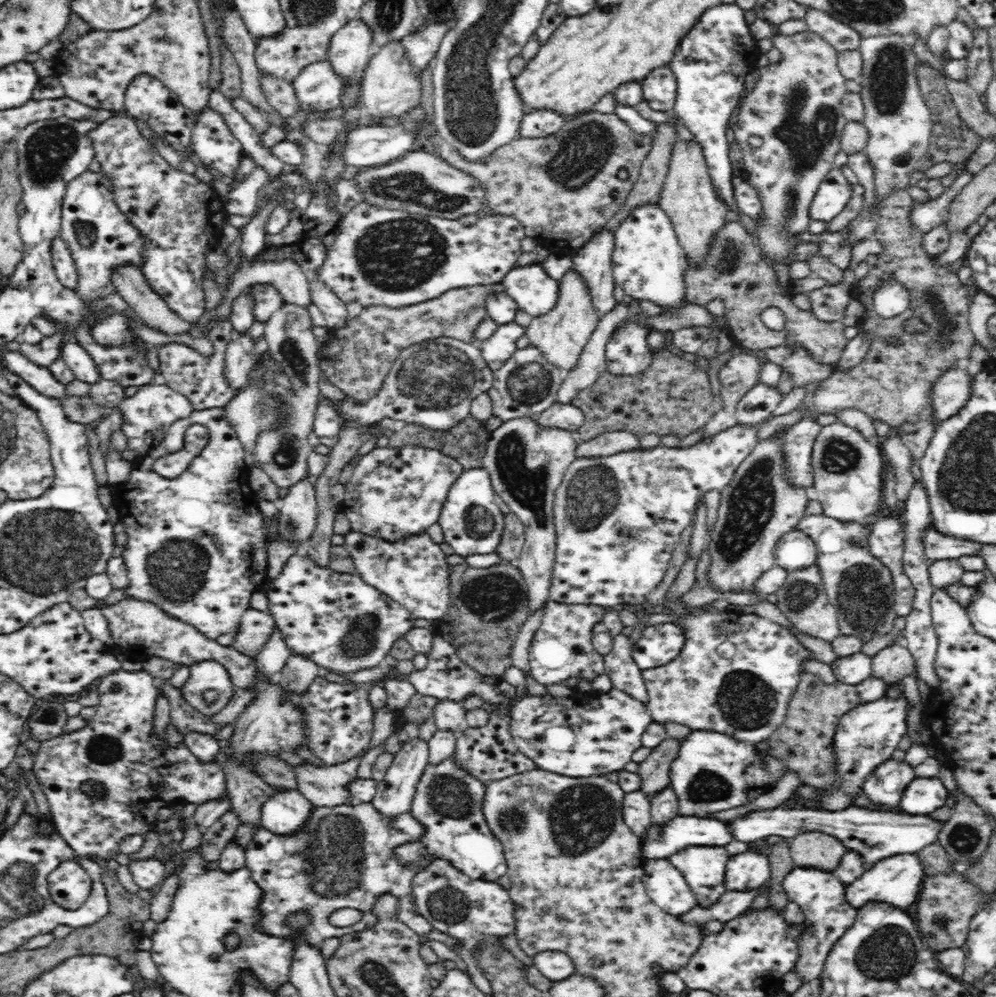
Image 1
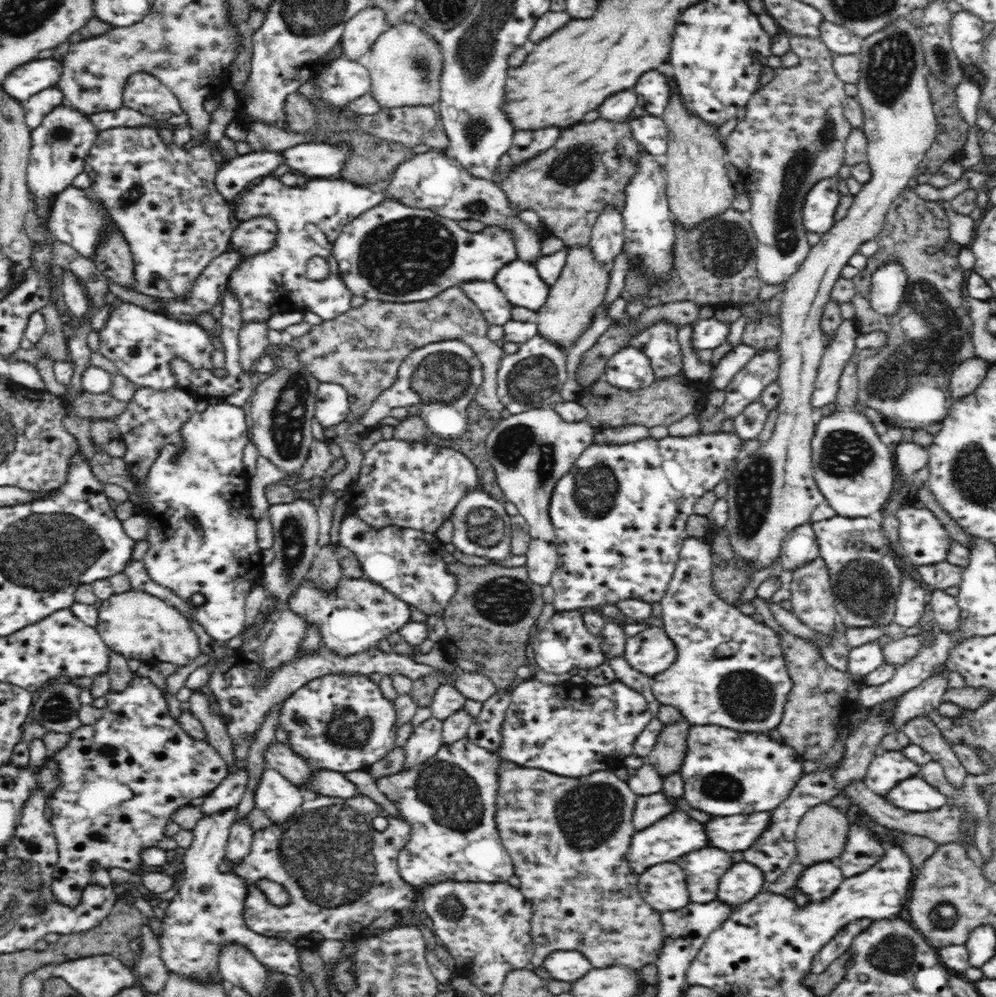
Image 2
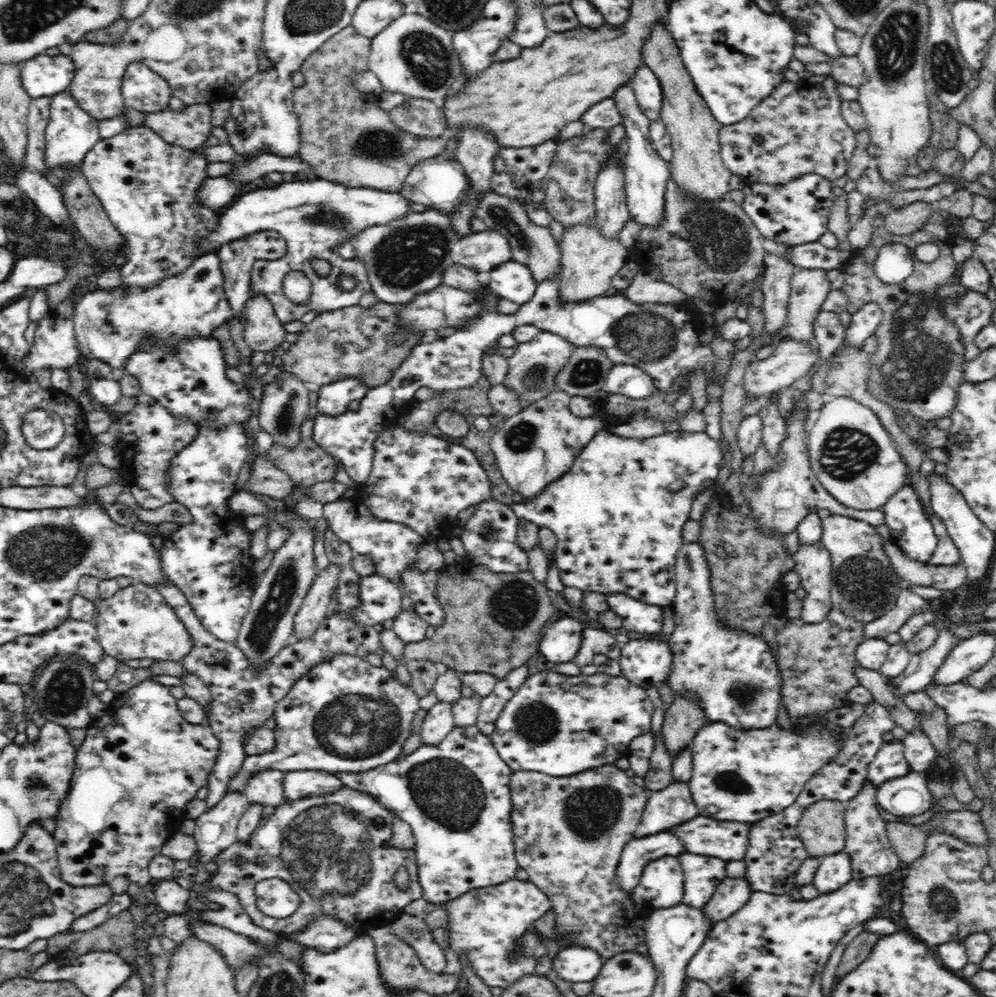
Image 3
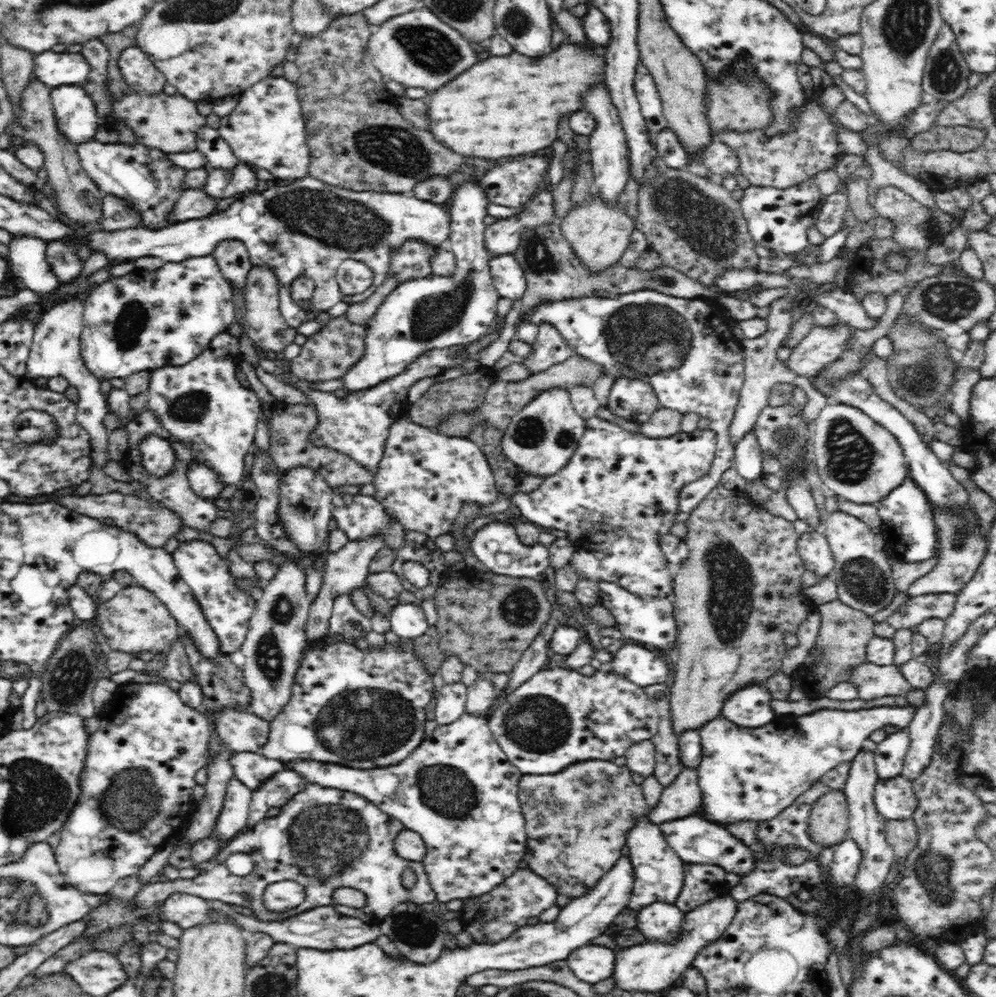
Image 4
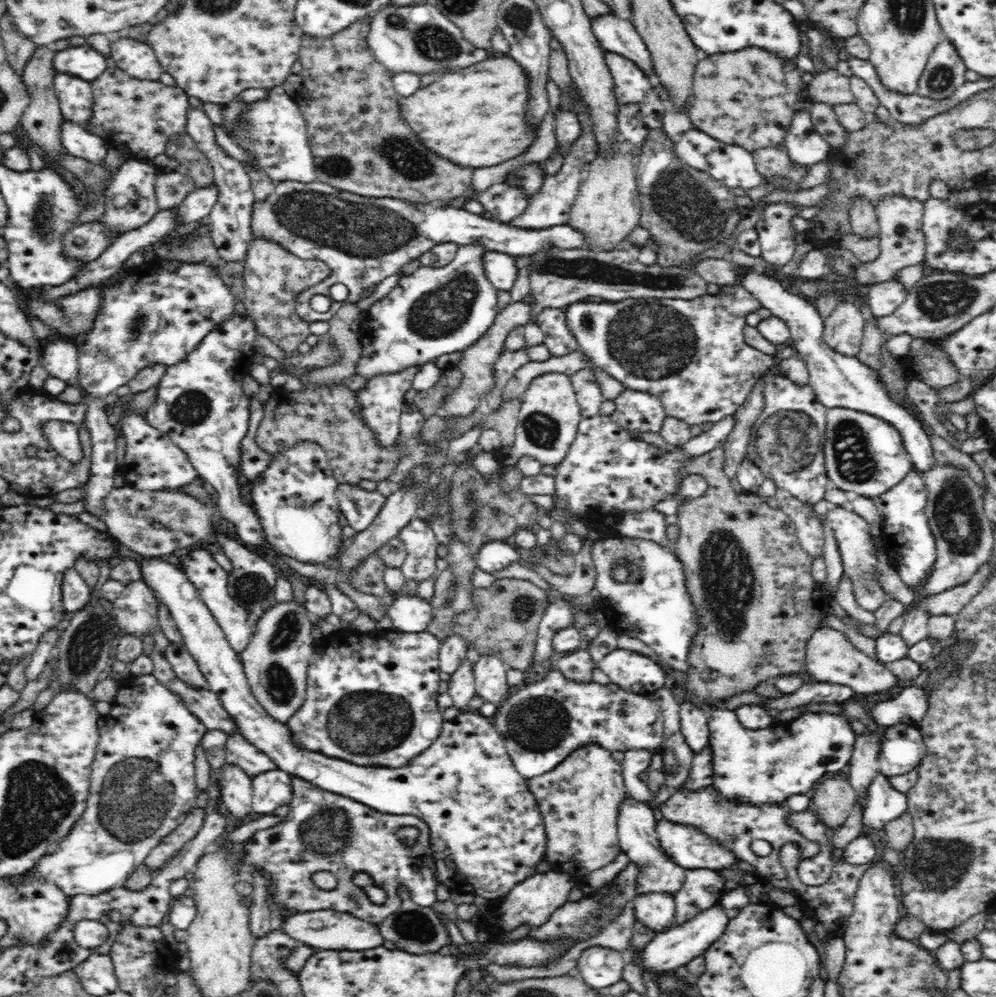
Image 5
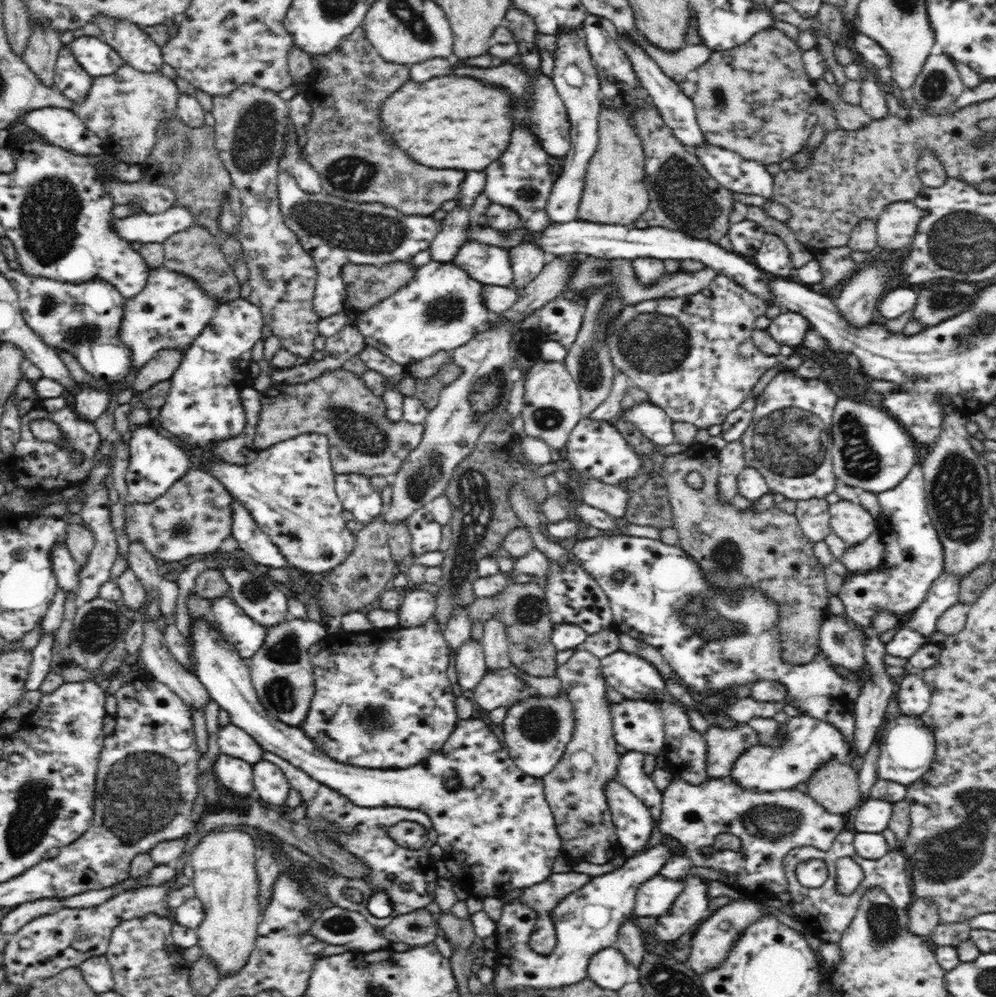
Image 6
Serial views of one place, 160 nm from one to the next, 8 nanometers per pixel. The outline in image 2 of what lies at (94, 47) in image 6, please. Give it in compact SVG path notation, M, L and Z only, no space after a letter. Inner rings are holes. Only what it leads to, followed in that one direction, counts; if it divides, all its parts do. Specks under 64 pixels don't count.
M35 59L10 72L1 86L12 98L23 104L41 90L56 87L62 70L64 67L60 60Z

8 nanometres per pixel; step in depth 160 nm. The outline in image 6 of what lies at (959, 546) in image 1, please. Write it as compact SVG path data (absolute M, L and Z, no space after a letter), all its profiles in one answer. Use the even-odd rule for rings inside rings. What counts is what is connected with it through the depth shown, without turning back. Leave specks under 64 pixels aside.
M914 465L898 486L878 493L877 497L880 508L882 508L876 529L885 547L883 566L882 568L871 569L870 572L848 572L848 576L844 576L844 582L838 593L845 607L846 618L853 620L859 626L857 630L860 630L864 636L867 636L873 630L873 620L880 611L890 611L890 615L902 620L909 616L913 610L916 610L922 604L934 580L942 572L945 572L944 547L942 547L937 529L934 528L933 521L927 511L926 491L921 465Z

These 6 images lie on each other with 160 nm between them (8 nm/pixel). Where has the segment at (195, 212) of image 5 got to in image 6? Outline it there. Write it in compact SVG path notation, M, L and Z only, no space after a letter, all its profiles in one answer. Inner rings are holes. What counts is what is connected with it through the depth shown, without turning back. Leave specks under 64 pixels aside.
M172 205L161 213L142 212L116 220L116 231L131 242L162 244L172 234L194 225L194 215L180 205Z

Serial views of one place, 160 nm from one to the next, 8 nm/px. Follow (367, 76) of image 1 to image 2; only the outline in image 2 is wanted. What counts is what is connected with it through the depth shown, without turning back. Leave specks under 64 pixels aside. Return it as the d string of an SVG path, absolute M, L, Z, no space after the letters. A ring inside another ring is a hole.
M400 22L389 27L372 45L360 61L370 73L370 94L382 109L402 106L435 106L440 96L440 75L444 68L444 57L438 41L429 36L427 28L420 28L414 23Z

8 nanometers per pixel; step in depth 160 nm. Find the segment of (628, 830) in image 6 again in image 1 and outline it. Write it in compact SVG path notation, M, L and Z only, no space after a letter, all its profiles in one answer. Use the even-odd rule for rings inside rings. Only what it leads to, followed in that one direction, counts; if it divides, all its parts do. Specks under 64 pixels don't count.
M646 859L642 868L646 893L658 908L678 917L697 905L683 875L668 859Z

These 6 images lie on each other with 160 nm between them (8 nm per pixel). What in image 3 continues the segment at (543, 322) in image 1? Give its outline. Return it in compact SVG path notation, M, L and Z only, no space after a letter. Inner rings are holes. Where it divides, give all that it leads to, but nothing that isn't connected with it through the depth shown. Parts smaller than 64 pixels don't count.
M576 224L563 232L559 242L562 272L557 286L562 303L582 303L605 296L612 287L613 277L625 266L629 252L622 246L618 236L606 238L593 224Z

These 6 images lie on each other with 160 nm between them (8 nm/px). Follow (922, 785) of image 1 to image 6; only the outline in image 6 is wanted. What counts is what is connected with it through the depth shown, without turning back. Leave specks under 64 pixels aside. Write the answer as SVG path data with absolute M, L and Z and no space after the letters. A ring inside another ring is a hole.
M867 798L853 811L852 829L855 832L881 833L888 827L892 812L892 802Z

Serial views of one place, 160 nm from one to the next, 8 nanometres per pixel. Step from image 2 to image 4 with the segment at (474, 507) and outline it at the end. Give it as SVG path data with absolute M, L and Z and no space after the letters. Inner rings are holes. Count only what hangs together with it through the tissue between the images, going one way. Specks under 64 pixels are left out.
M494 520L478 529L471 538L473 558L478 559L488 570L504 576L533 578L549 566L548 547L537 543L524 545L518 539L516 529L509 521Z

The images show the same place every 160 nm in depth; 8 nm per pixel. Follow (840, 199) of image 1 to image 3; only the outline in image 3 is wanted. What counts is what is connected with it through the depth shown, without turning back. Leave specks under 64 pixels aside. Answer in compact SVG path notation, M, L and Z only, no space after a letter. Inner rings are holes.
M814 173L800 176L784 186L745 185L742 189L744 199L740 205L768 240L792 246L816 242L828 232L830 209L835 199L832 185L831 180Z

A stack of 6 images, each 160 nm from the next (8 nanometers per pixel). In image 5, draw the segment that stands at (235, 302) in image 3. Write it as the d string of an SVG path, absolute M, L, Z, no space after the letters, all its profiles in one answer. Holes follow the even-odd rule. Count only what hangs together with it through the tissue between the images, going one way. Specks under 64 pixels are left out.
M192 106L188 108L186 132L194 139L198 148L210 161L213 168L214 184L218 189L218 200L211 207L210 214L206 217L208 225L211 227L210 233L214 246L226 263L245 261L246 250L253 240L250 223L252 207L255 202L254 189L252 189L250 177L246 174L244 164L228 155L222 147L216 144L216 134L212 125L203 109Z

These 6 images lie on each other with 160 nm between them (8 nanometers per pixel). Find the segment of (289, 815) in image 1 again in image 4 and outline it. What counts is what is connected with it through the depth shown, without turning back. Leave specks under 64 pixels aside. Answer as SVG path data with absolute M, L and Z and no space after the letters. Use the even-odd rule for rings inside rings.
M254 752L234 753L229 759L235 773L250 791L258 791L274 774L285 770L282 763L268 759L262 754Z

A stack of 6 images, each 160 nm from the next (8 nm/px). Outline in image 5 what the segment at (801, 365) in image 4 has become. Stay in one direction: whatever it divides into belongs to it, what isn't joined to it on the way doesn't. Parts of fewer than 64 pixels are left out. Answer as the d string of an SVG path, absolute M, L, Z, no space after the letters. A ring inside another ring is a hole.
M840 300L836 309L824 321L824 342L834 351L857 356L864 335L864 318L854 303Z

